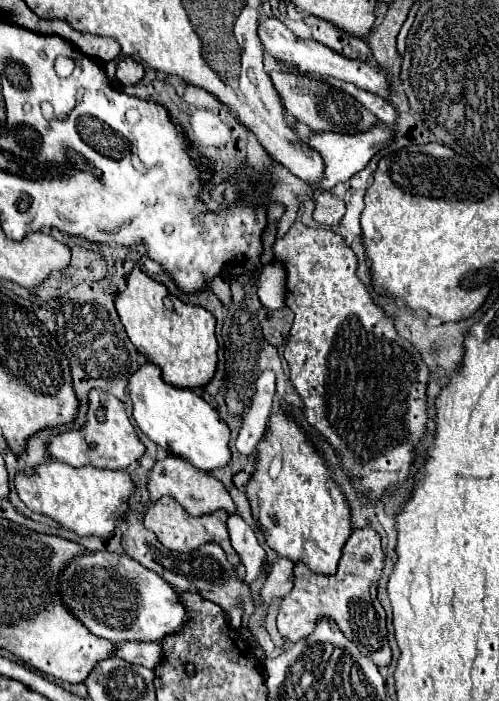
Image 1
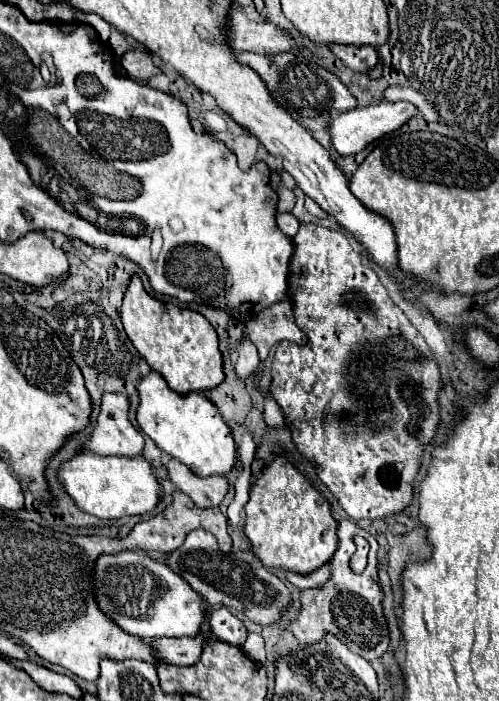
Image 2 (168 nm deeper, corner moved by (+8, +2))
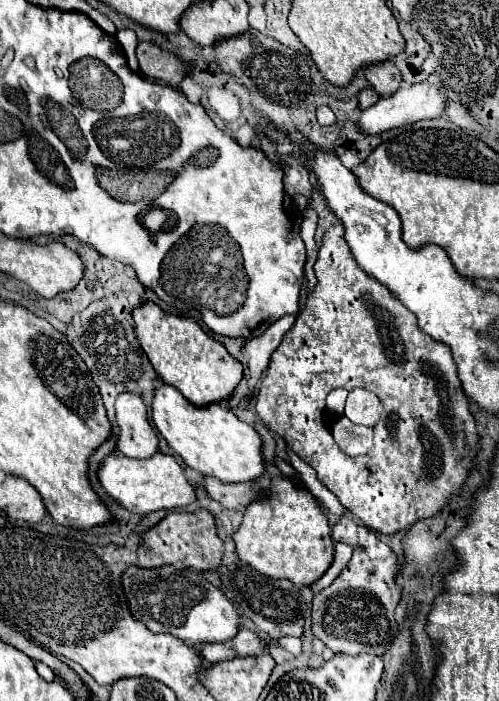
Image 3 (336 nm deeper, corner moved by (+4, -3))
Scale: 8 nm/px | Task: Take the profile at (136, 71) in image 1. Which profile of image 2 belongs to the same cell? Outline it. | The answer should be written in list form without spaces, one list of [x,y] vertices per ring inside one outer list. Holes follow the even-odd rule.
[[[128,51],[122,55],[120,65],[124,67],[124,71],[138,81],[146,81],[148,77],[152,77],[154,73],[160,73],[158,67],[154,67],[152,57],[146,51]]]

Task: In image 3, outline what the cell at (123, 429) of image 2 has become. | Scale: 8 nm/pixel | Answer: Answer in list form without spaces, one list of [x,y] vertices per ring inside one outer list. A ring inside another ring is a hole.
[[[124,392],[116,400],[120,428],[118,452],[130,458],[150,458],[158,452],[158,434],[148,420],[148,410],[138,394]]]

